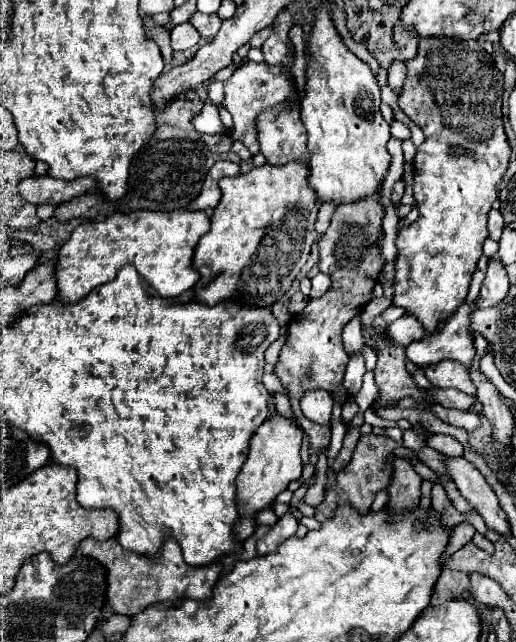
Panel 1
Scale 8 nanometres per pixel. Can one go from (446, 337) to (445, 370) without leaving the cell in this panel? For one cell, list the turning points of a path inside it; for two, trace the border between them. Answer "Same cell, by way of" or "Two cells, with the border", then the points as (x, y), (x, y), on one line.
Two cells, with the border (424, 368), (440, 363), (443, 360), (456, 360), (469, 368)

